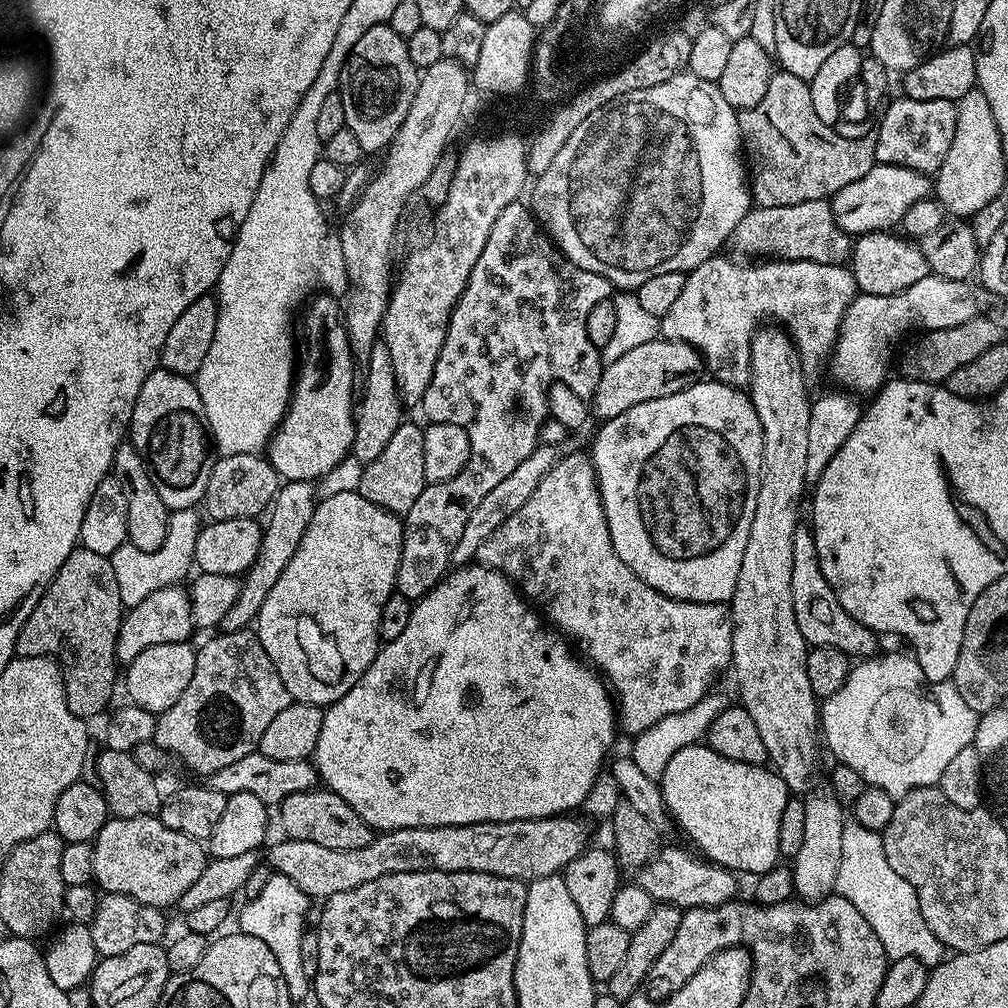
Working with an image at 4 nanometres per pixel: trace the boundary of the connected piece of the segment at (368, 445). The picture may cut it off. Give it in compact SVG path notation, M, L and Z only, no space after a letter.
M382 342L373 344L370 351L366 353L368 360L368 373L362 376L362 392L364 388L364 398L359 399L358 409L355 411L356 430L354 432L354 442L352 443L351 455L360 459L361 465L374 462L382 450L390 443L390 438L394 430L405 419L405 409L398 394L398 382L394 378L394 362L390 362L390 350Z

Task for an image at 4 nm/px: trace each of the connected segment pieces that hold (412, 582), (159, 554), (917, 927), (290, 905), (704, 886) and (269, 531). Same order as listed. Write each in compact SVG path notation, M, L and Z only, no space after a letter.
M527 203L511 204L498 214L498 222L490 226L490 238L486 238L486 246L482 246L482 255L474 262L466 290L452 311L448 333L434 366L434 378L422 401L422 409L431 423L453 424L466 430L470 438L468 460L454 478L428 484L424 492L418 494L418 502L403 513L404 541L400 566L396 570L399 595L415 602L444 579L455 544L462 538L463 528L482 498L536 449L540 427L550 416L546 382L565 383L583 398L597 395L599 388L596 387L602 384L602 361L600 349L592 345L586 334L586 318L590 318L590 310L594 310L598 302L609 299L613 292L614 285L610 281L574 266L551 239L542 236L542 229Z
M172 518L168 521L166 542L162 542L162 546L158 550L143 552L138 550L138 546L127 542L118 546L118 550L114 550L110 559L114 566L114 578L118 578L118 590L125 609L138 606L138 602L142 602L142 598L154 594L154 590L162 590L168 584L183 581L183 576L188 571L193 571L194 542L198 538L201 527L201 521Z
M855 820L845 823L834 890L870 923L889 959L915 956L926 966L935 966L943 960L943 944L926 926L918 906L917 892L910 882L890 868L881 833L868 830Z
M279 874L269 875L266 886L258 894L258 898L247 901L240 912L239 931L247 936L259 938L270 946L270 954L278 958L278 966L282 970L282 978L286 978L288 993L293 1005L300 1006L307 996L310 996L310 976L304 973L306 953L302 950L302 934L306 931L304 915L308 912L310 898L290 878Z
M661 847L635 873L634 880L644 887L646 894L650 894L653 901L665 902L681 910L724 904L725 901L733 899L737 895L737 877L727 869L704 863L694 860L680 848Z
M289 480L276 489L276 497L266 516L268 525L265 523L262 528L260 549L247 569L248 577L243 577L238 598L234 598L234 606L230 606L230 610L226 610L220 619L220 632L243 632L255 621L256 615L262 610L262 602L266 602L266 594L270 594L274 582L278 582L282 576L282 570L286 570L286 562L290 562L294 556L302 534L306 534L306 526L310 526L310 518L318 503L318 496L312 493L312 488L313 485L307 480Z

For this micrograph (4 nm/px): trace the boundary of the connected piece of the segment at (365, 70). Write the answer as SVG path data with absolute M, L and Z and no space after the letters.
M388 23L366 30L354 42L339 91L346 106L344 126L358 138L358 146L362 146L365 154L383 153L394 134L398 134L398 126L402 126L402 118L406 118L406 110L410 110L410 102L418 94L421 75L421 70L410 62L407 39L394 34Z

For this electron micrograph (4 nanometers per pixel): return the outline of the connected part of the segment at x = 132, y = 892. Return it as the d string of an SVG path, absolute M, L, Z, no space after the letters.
M156 816L125 820L109 818L102 826L100 833L96 835L92 844L92 853L95 856L94 880L104 892L133 896L143 904L163 910L170 909L171 904L172 907L179 905L182 894L186 894L186 890L194 886L195 880L202 875L206 863L206 848L201 841L190 838L186 834L178 834L178 830L170 830L170 826L163 824Z

